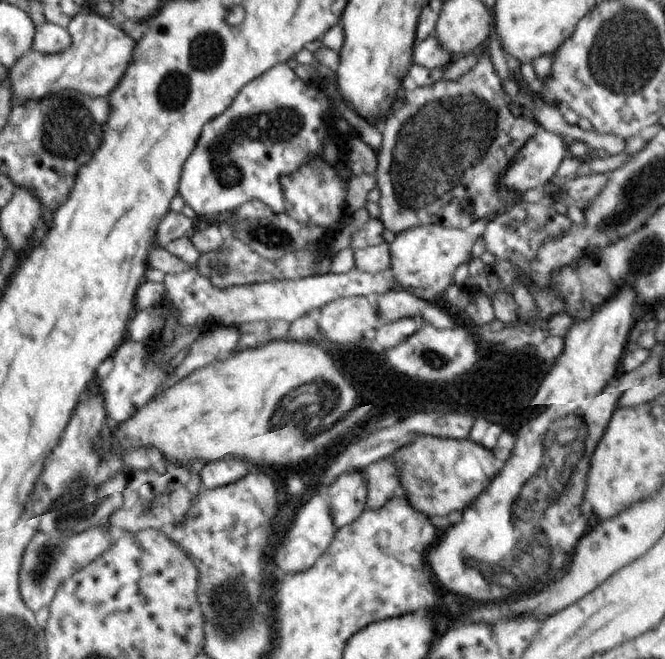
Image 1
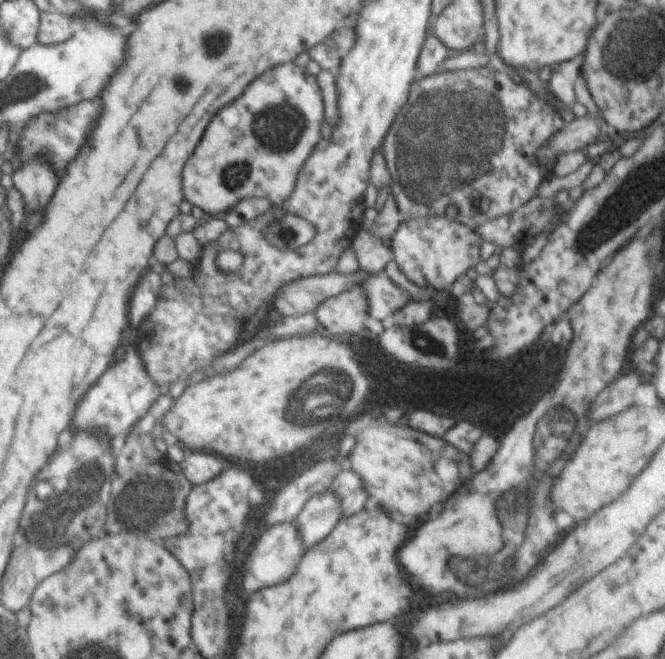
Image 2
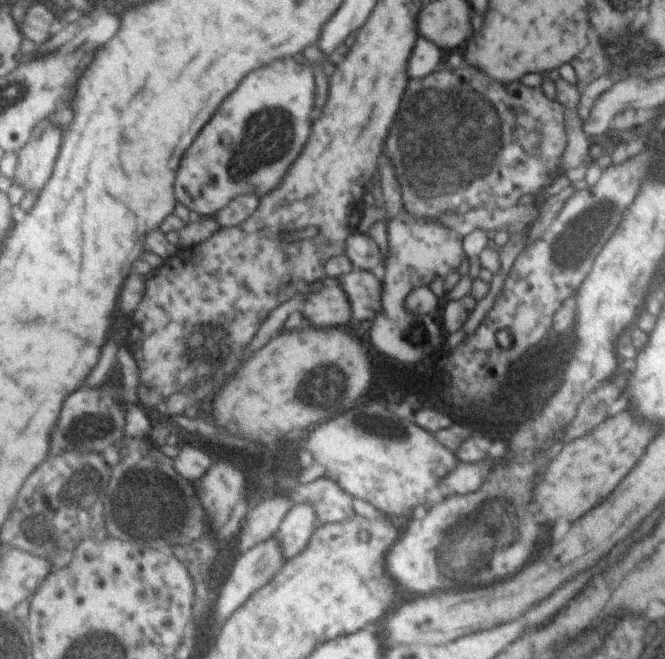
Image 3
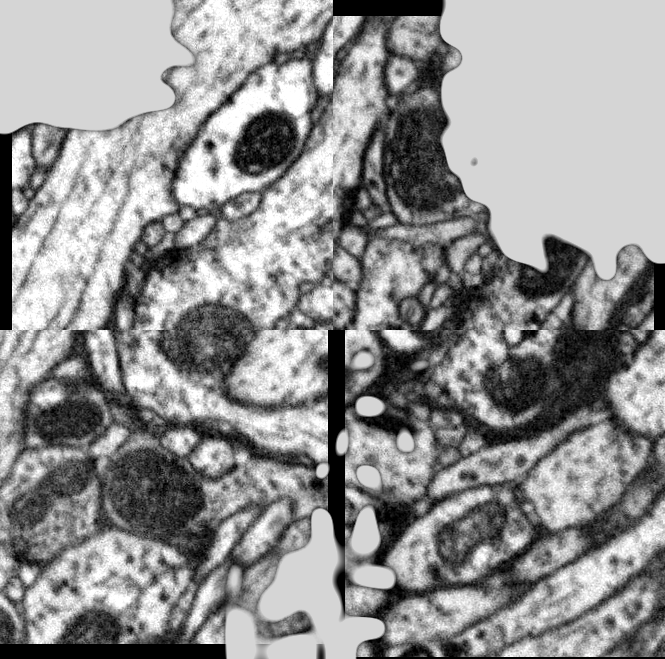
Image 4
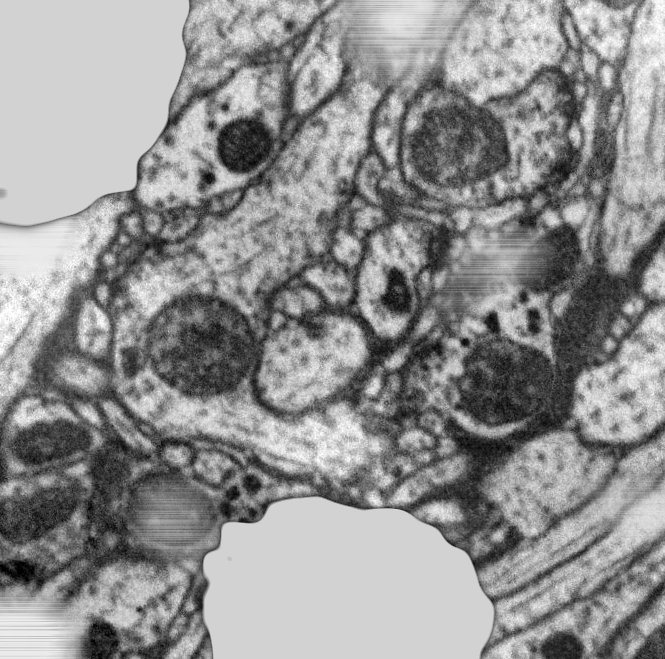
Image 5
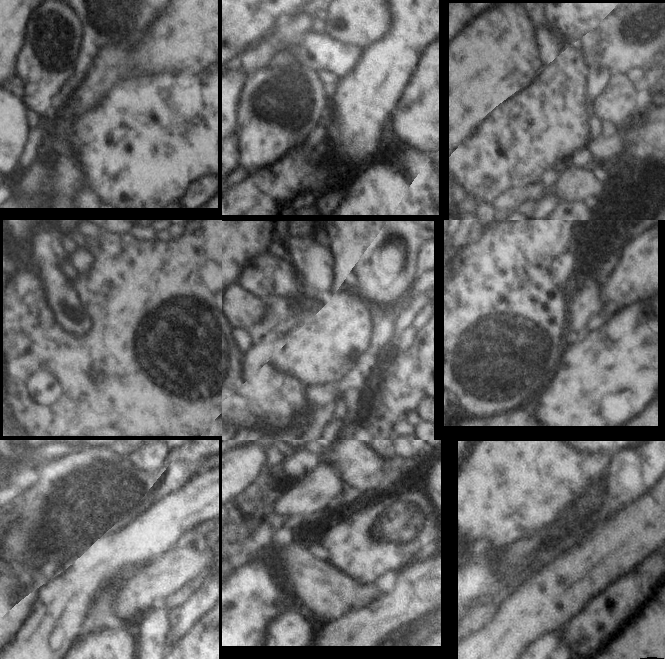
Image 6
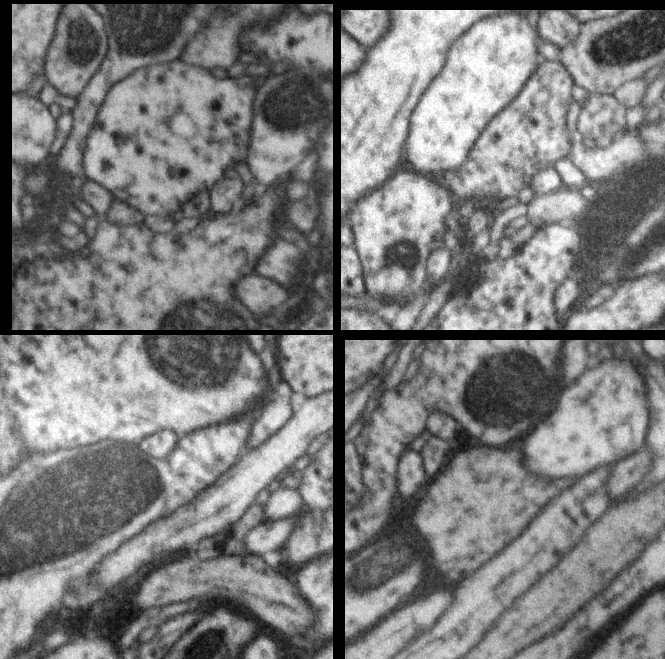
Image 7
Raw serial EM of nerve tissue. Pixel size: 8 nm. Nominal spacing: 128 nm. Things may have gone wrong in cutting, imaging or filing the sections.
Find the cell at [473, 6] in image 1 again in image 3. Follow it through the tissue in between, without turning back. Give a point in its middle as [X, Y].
[446, 21]

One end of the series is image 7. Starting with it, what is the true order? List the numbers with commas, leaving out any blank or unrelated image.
7, 6, 5, 4, 3, 2, 1

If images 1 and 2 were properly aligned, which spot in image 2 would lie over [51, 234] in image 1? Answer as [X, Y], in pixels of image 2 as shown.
[63, 231]

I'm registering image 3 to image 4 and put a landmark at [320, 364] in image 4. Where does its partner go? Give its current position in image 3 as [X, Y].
[325, 380]

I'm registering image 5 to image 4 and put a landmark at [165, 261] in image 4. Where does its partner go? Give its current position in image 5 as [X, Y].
[154, 261]

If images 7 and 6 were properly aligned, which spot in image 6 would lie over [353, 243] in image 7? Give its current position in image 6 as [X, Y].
[325, 246]

